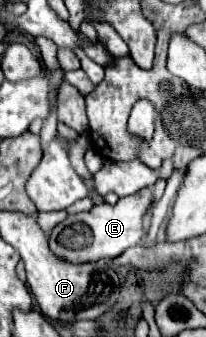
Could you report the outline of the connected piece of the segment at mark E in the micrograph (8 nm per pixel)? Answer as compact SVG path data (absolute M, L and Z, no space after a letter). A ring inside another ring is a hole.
M149 187L141 189L135 195L119 199L115 205L95 205L89 213L77 213L69 215L65 221L61 221L53 231L49 239L49 247L53 253L59 253L61 257L73 261L73 263L85 263L85 261L99 261L99 259L115 259L125 249L135 247L145 237L145 225L143 217L153 205L153 191ZM87 227L91 237L87 239Z

